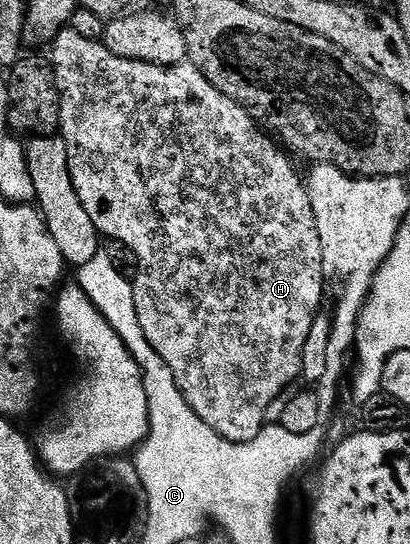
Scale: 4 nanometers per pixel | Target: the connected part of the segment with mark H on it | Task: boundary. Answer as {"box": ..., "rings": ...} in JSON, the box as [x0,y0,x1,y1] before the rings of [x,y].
{"box":[50,26,326,444],"rings":[[[71,26],[59,32],[56,39],[51,41],[50,48],[50,67],[56,73],[56,88],[60,92],[58,132],[66,142],[74,190],[78,190],[78,198],[82,206],[86,206],[86,214],[90,214],[90,222],[94,222],[101,237],[108,239],[109,236],[125,244],[140,263],[132,289],[138,322],[146,342],[150,342],[162,362],[166,362],[170,374],[174,374],[178,390],[194,414],[198,414],[198,418],[202,418],[210,430],[235,444],[249,444],[265,428],[272,403],[276,399],[279,401],[295,380],[297,382],[301,379],[303,347],[306,346],[311,327],[322,312],[320,303],[324,300],[326,283],[322,242],[319,241],[318,223],[315,222],[314,210],[311,208],[307,183],[296,173],[292,165],[293,157],[252,119],[245,108],[226,98],[226,94],[214,87],[192,63],[163,68],[141,60],[123,60],[118,58],[118,54],[110,54],[101,41],[87,40],[74,34]]]}

